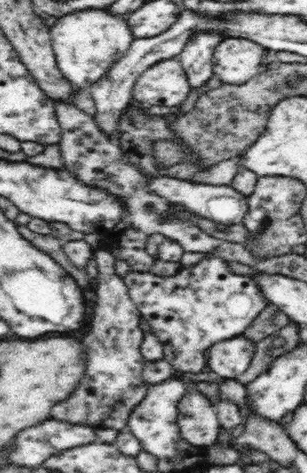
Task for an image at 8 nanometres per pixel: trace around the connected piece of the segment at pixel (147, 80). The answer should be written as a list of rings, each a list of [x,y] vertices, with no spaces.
[[[178,58],[164,59],[141,74],[132,97],[147,106],[179,107],[190,91],[187,75]]]

